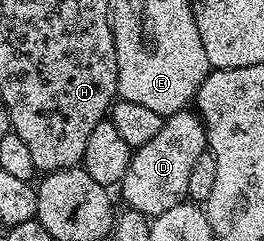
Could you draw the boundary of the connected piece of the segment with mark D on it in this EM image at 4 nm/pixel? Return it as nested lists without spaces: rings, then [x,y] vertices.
[[[185,108],[177,114],[167,115],[162,132],[158,132],[150,144],[135,147],[130,168],[126,168],[126,176],[118,183],[118,191],[131,209],[144,215],[155,216],[167,212],[185,201],[194,160],[206,153],[207,144],[208,132],[199,114]]]

